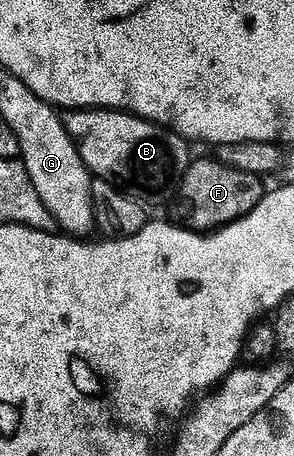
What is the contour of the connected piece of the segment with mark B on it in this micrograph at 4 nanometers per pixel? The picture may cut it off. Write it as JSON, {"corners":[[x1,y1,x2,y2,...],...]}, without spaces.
{"corners":[[72,111,66,116,65,122,69,137,75,142,92,176,106,183,126,185,127,194,140,201,163,199,167,194,168,198,193,162,192,148,180,135,125,111]]}

